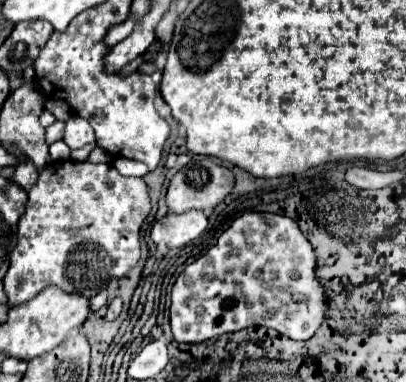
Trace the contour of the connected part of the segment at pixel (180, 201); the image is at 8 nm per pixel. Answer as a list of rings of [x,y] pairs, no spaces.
[[[199,158],[199,160],[189,162],[187,166],[183,166],[171,178],[169,188],[167,188],[167,206],[175,214],[187,212],[191,208],[195,208],[195,210],[211,210],[219,202],[223,202],[223,198],[233,190],[233,184],[235,184],[235,178],[233,178],[229,168],[219,166],[213,158]]]

